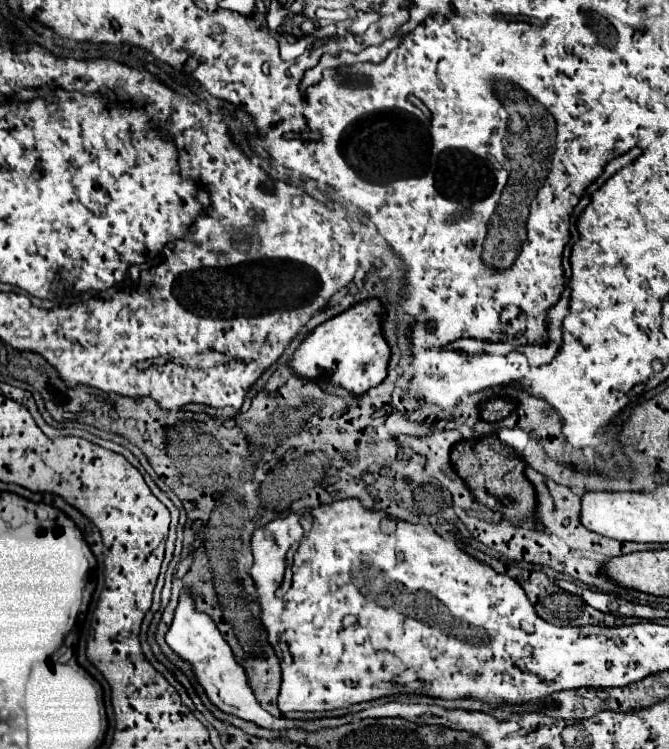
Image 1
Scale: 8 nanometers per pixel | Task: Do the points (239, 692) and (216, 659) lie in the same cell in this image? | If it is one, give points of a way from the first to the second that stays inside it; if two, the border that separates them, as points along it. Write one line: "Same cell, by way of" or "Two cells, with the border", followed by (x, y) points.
Same cell, by way of (219, 684)

